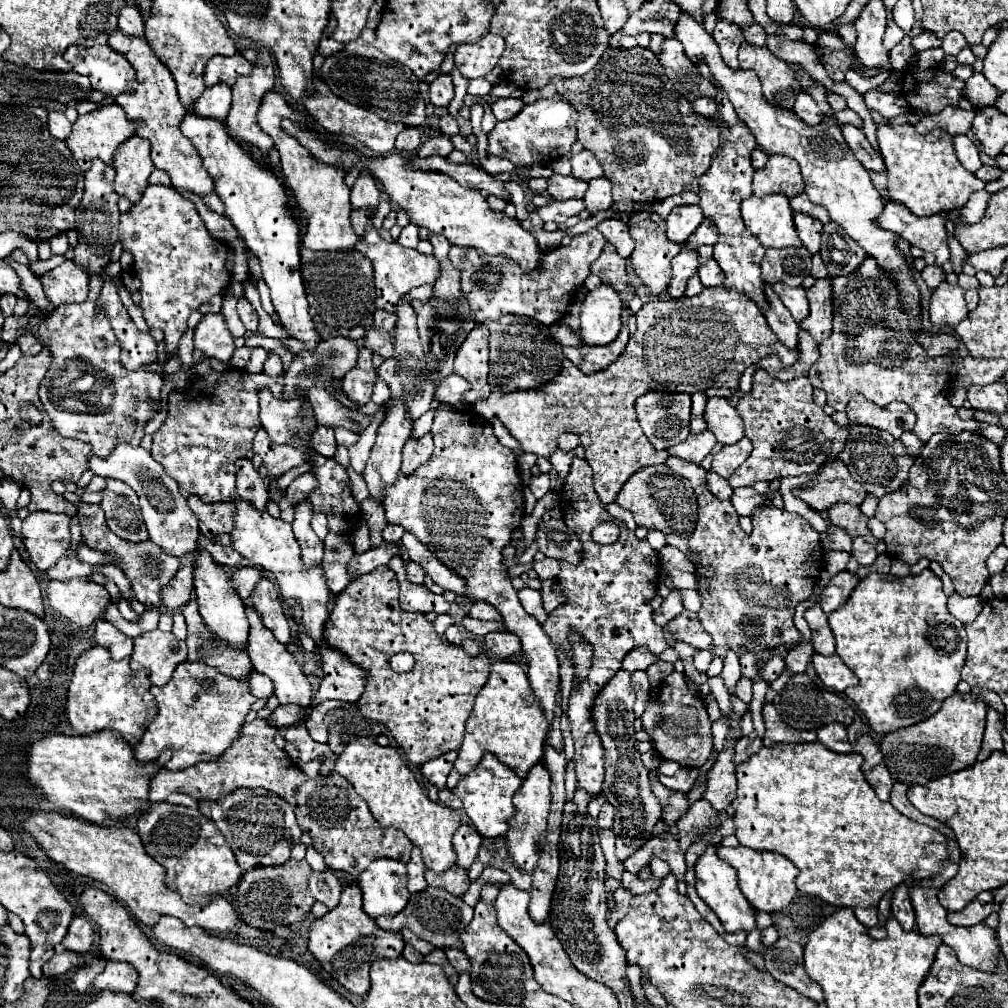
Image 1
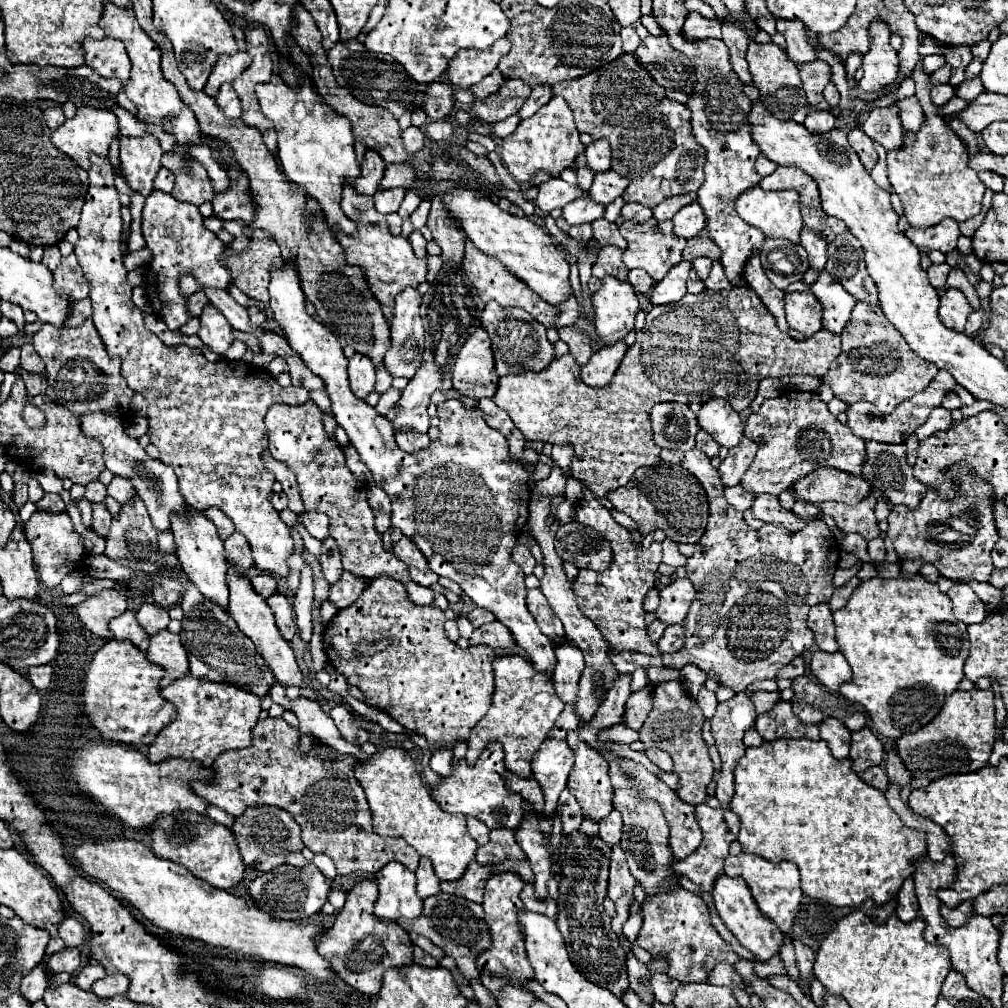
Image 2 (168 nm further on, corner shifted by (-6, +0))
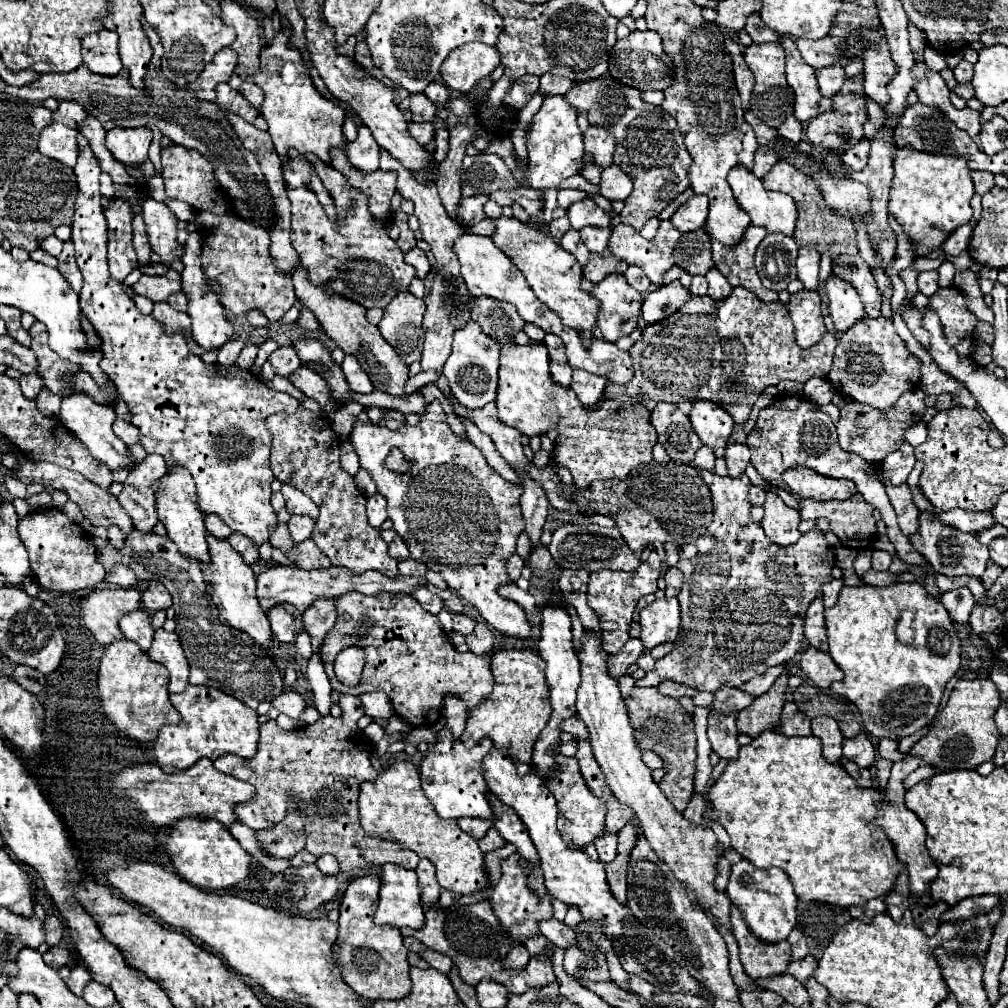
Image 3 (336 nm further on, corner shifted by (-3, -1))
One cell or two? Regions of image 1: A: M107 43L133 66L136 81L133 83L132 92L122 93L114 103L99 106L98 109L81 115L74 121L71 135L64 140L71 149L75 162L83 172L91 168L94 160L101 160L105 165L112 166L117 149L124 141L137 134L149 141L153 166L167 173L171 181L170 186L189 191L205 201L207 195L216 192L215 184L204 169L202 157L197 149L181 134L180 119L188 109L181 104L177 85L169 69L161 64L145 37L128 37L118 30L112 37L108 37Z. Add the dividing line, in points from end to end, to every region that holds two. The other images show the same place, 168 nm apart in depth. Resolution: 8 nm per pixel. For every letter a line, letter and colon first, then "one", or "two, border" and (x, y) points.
A: two, border (114, 103), (120, 106), (128, 118), (143, 122), (136, 133)

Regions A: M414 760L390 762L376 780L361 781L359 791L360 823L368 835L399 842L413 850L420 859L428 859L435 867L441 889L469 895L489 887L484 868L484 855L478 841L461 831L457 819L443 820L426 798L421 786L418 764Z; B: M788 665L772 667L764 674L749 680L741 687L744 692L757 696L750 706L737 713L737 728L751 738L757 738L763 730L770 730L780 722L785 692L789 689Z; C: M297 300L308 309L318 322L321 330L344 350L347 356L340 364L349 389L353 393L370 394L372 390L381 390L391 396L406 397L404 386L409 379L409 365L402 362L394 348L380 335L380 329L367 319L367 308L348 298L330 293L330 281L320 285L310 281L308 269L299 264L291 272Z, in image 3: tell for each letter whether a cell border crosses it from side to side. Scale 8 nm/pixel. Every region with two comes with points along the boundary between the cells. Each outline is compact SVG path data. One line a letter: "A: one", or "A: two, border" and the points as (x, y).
A: one
B: two, border (787, 672), (783, 672), (771, 684), (769, 689), (757, 698)
C: two, border (347, 355), (350, 354), (357, 360), (369, 377), (374, 389)

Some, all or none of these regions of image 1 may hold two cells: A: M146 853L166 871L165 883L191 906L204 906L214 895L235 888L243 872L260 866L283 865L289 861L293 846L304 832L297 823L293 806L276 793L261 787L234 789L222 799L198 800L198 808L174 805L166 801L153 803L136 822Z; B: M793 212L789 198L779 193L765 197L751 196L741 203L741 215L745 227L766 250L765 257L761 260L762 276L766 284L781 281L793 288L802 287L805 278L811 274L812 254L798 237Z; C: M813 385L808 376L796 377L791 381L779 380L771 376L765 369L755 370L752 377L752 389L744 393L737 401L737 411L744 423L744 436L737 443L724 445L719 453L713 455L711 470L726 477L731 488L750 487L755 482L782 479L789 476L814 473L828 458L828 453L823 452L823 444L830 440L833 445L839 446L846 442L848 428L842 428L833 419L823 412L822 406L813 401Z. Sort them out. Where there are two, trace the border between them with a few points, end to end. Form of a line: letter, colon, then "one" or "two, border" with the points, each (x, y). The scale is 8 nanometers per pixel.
A: two, border (198, 808), (218, 829), (243, 871)
B: two, border (802, 246), (783, 248), (765, 249)
C: two, border (744, 436), (751, 443), (750, 453), (735, 470), (726, 475)

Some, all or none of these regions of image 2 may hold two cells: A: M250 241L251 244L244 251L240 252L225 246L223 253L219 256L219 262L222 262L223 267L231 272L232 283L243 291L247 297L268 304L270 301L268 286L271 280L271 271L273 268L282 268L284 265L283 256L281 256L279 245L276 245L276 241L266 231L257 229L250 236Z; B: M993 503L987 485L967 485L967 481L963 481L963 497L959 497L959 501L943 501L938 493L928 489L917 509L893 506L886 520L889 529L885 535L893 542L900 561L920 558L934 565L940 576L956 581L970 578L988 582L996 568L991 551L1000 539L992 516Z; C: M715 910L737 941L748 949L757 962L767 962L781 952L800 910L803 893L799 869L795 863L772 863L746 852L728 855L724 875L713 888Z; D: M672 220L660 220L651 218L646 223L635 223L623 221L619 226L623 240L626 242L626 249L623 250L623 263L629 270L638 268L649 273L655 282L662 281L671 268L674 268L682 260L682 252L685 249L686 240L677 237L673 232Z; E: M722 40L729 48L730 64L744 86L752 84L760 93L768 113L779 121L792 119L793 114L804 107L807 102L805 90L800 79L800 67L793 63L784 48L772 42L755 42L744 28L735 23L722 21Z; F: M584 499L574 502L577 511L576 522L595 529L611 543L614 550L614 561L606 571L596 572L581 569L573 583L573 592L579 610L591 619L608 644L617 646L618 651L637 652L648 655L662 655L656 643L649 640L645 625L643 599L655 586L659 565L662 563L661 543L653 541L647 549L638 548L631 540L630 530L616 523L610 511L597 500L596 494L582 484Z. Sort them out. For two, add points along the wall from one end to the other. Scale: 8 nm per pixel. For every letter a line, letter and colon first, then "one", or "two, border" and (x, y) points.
A: one
B: one
C: two, border (724, 873), (726, 876), (742, 878), (758, 910), (782, 932), (787, 934)
D: one
E: two, border (751, 39), (747, 45), (745, 60), (752, 83)
F: one

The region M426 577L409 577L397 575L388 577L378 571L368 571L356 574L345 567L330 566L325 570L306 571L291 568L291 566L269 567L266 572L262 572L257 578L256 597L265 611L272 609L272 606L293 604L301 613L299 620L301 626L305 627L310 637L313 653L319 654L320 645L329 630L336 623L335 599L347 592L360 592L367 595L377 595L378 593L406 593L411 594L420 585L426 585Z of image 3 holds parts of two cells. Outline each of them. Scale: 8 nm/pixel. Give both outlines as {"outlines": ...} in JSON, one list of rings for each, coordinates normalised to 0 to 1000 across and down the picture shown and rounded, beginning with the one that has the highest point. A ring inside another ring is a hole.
{"outlines":[[[[289,562],[267,563],[264,567],[260,567],[255,573],[254,592],[263,606],[270,604],[270,601],[281,600],[282,598],[291,599],[299,608],[306,601],[316,593],[333,594],[344,587],[357,587],[364,590],[374,590],[375,588],[403,588],[408,589],[417,580],[423,580],[423,572],[406,572],[394,570],[385,572],[375,566],[365,566],[359,569],[353,569],[351,566],[342,563],[327,562],[322,565],[304,566],[289,563]]],[[[316,593],[300,608],[297,615],[308,632],[311,648],[316,649],[317,640],[326,625],[333,618],[332,594]]]]}

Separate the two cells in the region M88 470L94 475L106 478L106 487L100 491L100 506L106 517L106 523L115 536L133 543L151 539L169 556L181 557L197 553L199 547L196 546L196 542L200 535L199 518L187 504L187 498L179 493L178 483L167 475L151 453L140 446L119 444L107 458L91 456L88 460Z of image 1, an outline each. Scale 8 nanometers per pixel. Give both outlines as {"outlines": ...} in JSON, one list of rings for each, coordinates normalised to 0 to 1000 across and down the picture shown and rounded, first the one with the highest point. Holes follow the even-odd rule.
{"outlines":[[[[118,440],[106,454],[90,452],[87,456],[87,466],[102,474],[123,477],[136,488],[147,535],[156,539],[161,548],[173,553],[195,549],[197,543],[194,542],[194,538],[198,531],[197,514],[186,500],[186,494],[178,489],[177,479],[166,471],[150,449],[139,442]]],[[[105,474],[105,483],[99,487],[99,502],[114,532],[132,539],[147,535],[138,492],[123,477]]]]}

